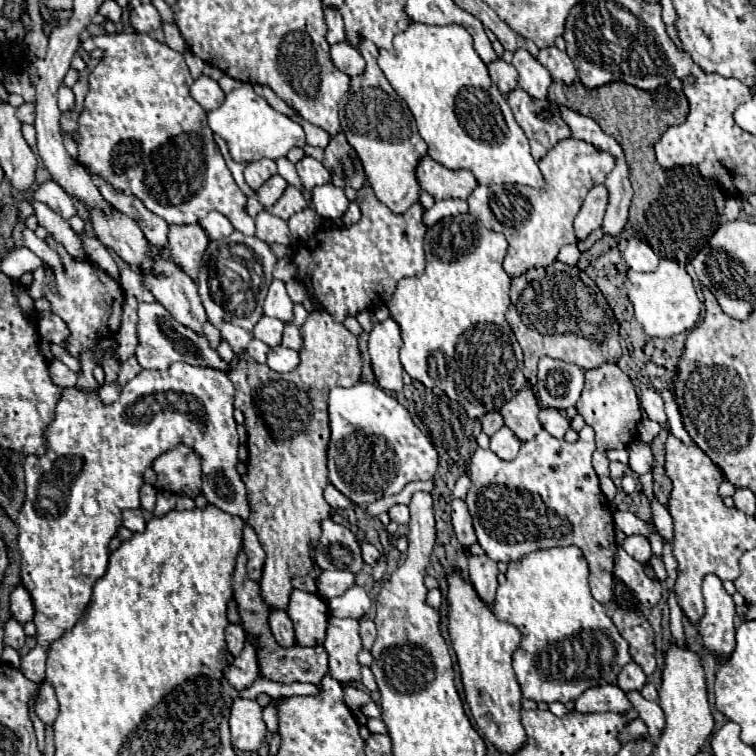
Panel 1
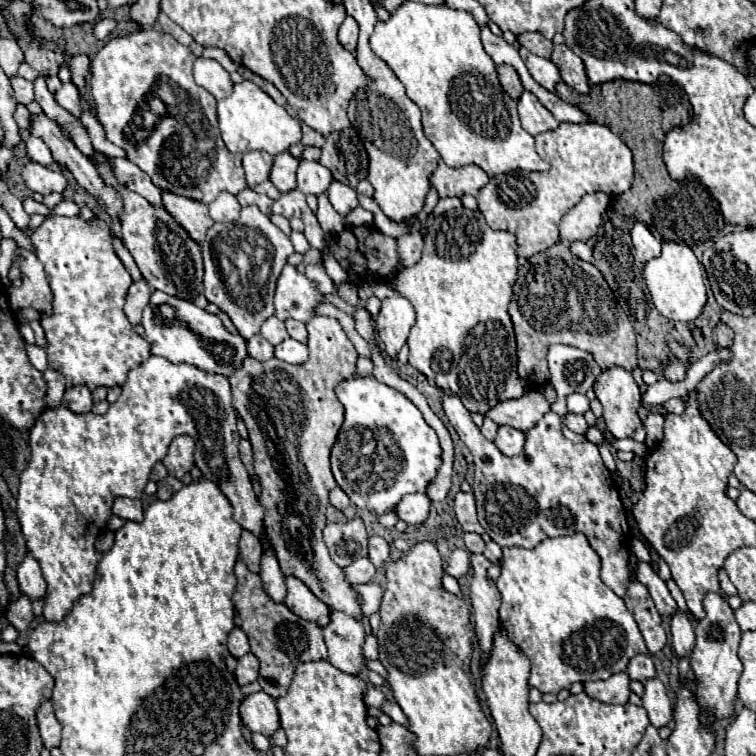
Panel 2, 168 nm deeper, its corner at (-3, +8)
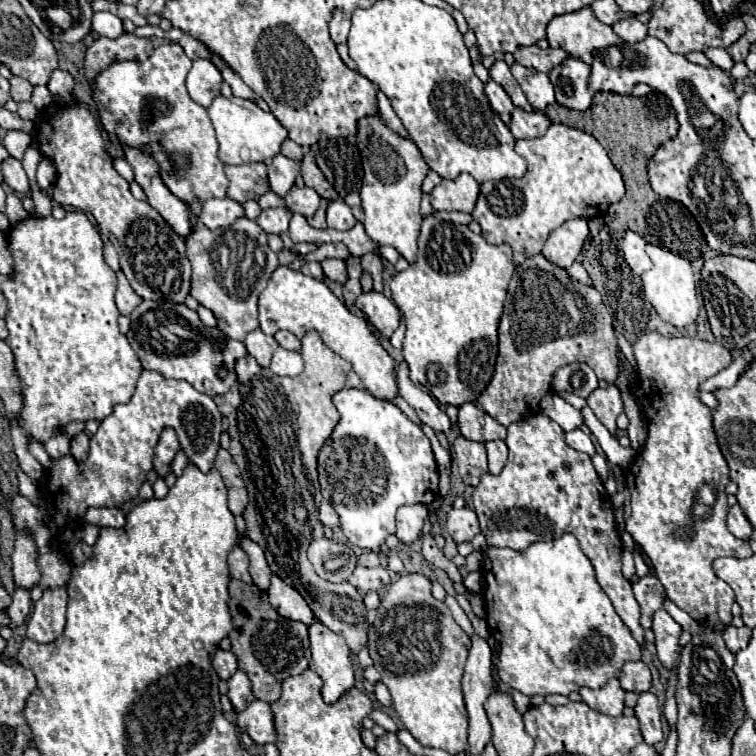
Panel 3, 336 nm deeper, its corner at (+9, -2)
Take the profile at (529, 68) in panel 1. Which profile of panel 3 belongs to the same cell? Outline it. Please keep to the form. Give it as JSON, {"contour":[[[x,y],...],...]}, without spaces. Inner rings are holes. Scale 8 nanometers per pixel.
{"contour":[[[512,64],[510,70],[512,70],[514,78],[518,80],[518,84],[522,86],[530,106],[536,112],[544,112],[544,108],[548,104],[556,102],[552,82],[544,72],[538,72],[534,68],[526,68],[526,66],[520,66],[520,64]]]}

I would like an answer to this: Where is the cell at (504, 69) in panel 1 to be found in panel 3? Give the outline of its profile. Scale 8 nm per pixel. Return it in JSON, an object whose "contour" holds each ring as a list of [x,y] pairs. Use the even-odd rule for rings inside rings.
{"contour":[[[490,80],[486,86],[484,86],[484,94],[488,98],[488,104],[490,108],[500,116],[500,120],[504,124],[510,122],[510,114],[514,110],[514,104],[510,100],[510,96],[504,92],[504,88],[500,84],[496,84],[494,80]]]}

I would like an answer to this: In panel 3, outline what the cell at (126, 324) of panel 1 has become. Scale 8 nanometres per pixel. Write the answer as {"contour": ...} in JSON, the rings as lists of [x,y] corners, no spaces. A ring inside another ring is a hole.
{"contour":[[[122,270],[116,272],[118,278],[118,288],[116,288],[116,306],[120,310],[120,314],[130,314],[140,302],[142,298],[132,290],[132,286],[128,284],[126,276],[122,274]]]}

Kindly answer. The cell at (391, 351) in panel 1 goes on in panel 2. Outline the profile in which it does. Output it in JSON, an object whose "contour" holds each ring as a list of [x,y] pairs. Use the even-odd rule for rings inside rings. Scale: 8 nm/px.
{"contour":[[[396,294],[382,300],[380,314],[376,316],[376,334],[390,358],[396,358],[400,348],[406,344],[414,318],[414,308],[406,298],[400,298]]]}

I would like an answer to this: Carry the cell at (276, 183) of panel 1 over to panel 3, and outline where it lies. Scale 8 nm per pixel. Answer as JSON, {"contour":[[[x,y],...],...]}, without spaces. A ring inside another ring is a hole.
{"contour":[[[278,154],[270,160],[268,164],[268,180],[270,180],[270,188],[272,192],[276,192],[278,196],[286,196],[286,192],[294,186],[294,178],[300,174],[300,166],[296,160]]]}

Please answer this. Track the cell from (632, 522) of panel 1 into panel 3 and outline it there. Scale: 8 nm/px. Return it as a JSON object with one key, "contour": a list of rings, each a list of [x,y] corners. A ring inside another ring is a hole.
{"contour":[[[658,332],[642,334],[632,344],[632,350],[638,364],[638,384],[634,386],[634,394],[644,406],[644,414],[648,418],[648,438],[628,474],[632,516],[630,520],[626,520],[626,530],[652,560],[656,576],[664,584],[668,598],[680,610],[688,612],[696,622],[706,628],[720,622],[728,624],[732,620],[730,608],[734,604],[734,590],[712,572],[712,562],[720,556],[750,558],[754,552],[750,550],[750,544],[746,540],[738,540],[726,528],[726,484],[730,482],[728,464],[720,452],[718,438],[712,426],[712,410],[700,402],[698,386],[706,378],[718,374],[722,368],[732,364],[732,354],[720,342],[706,342],[688,336],[666,338]]]}

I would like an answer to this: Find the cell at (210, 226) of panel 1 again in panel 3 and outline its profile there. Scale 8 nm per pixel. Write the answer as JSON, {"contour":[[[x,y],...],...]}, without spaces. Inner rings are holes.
{"contour":[[[208,198],[204,202],[200,222],[212,230],[216,228],[228,228],[238,218],[244,216],[242,204],[238,204],[232,198]]]}

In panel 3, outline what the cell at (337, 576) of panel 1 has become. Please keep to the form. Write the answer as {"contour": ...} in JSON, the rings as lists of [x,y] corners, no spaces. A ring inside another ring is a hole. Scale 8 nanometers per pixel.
{"contour":[[[356,566],[354,574],[348,580],[354,588],[358,588],[360,592],[382,592],[388,584],[390,584],[390,574],[386,568],[376,566],[376,568],[366,568],[366,566]]]}

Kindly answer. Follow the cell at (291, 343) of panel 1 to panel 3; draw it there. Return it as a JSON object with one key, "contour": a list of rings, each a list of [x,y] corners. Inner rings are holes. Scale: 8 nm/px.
{"contour":[[[280,330],[280,332],[274,334],[274,338],[276,338],[276,342],[278,342],[282,348],[300,352],[300,346],[302,346],[302,344],[300,344],[300,338],[296,338],[292,332],[284,332],[284,330]]]}

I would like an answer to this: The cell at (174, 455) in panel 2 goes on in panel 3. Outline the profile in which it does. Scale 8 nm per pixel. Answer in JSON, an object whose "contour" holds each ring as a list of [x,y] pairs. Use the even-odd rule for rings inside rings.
{"contour":[[[164,428],[156,446],[156,456],[154,456],[154,470],[158,472],[160,478],[164,478],[170,472],[170,462],[174,460],[176,452],[180,450],[176,432],[172,428]]]}

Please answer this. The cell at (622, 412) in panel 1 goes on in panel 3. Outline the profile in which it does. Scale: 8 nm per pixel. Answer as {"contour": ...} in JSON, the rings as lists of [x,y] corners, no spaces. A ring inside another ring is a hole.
{"contour":[[[608,386],[608,388],[596,388],[588,398],[586,398],[588,406],[592,408],[592,412],[596,414],[596,418],[612,432],[616,434],[616,418],[624,412],[622,408],[622,400],[620,400],[620,390],[616,386]]]}

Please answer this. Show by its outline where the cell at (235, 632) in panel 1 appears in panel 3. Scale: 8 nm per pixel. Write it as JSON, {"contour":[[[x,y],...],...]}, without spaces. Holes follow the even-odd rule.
{"contour":[[[222,648],[216,650],[216,654],[214,654],[214,658],[212,658],[212,666],[214,666],[216,674],[218,674],[222,680],[228,680],[228,678],[236,672],[236,668],[238,668],[234,654],[232,654],[232,652],[226,652],[226,650],[222,650]]]}

